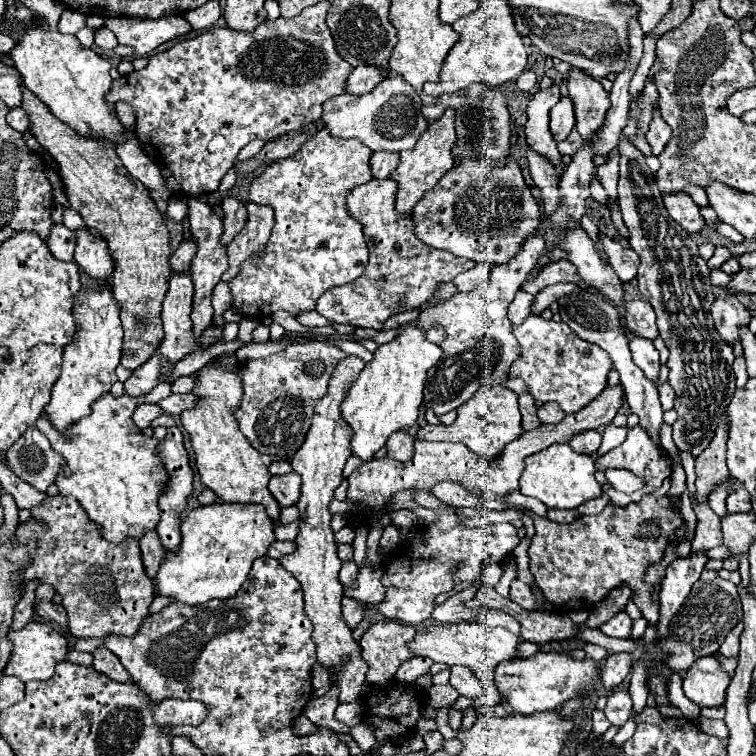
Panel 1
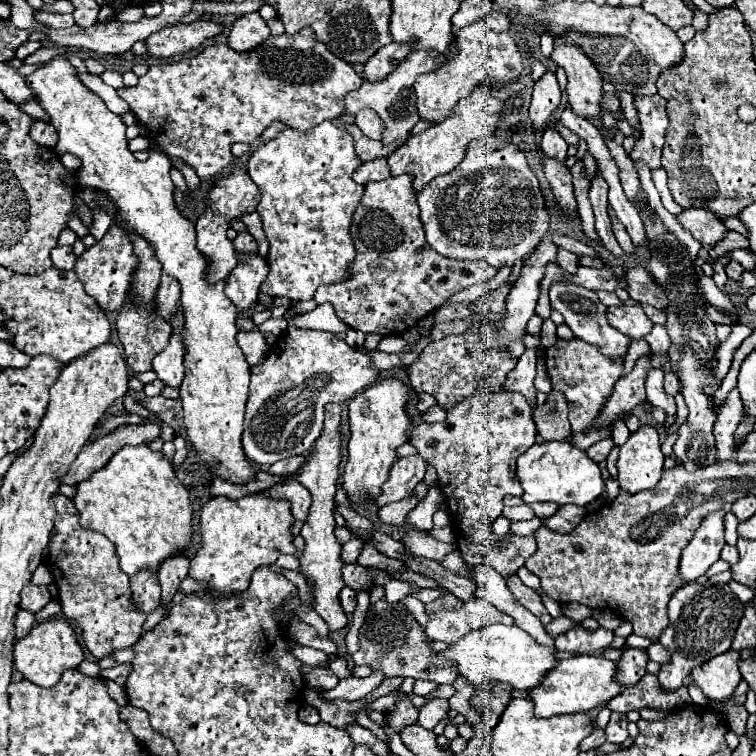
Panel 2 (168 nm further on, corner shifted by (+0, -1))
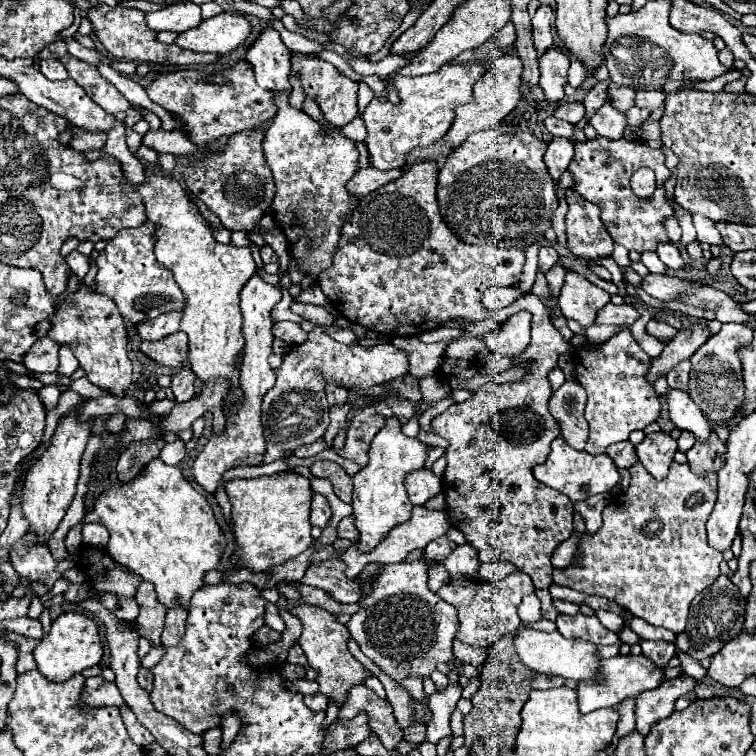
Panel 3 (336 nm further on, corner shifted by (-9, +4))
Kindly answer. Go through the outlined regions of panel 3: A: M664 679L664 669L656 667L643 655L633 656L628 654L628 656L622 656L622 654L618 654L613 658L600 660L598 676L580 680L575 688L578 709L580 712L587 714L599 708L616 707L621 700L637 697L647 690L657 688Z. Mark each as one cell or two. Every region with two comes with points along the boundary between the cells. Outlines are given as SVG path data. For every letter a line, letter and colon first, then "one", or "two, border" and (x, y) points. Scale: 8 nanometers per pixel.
A: one

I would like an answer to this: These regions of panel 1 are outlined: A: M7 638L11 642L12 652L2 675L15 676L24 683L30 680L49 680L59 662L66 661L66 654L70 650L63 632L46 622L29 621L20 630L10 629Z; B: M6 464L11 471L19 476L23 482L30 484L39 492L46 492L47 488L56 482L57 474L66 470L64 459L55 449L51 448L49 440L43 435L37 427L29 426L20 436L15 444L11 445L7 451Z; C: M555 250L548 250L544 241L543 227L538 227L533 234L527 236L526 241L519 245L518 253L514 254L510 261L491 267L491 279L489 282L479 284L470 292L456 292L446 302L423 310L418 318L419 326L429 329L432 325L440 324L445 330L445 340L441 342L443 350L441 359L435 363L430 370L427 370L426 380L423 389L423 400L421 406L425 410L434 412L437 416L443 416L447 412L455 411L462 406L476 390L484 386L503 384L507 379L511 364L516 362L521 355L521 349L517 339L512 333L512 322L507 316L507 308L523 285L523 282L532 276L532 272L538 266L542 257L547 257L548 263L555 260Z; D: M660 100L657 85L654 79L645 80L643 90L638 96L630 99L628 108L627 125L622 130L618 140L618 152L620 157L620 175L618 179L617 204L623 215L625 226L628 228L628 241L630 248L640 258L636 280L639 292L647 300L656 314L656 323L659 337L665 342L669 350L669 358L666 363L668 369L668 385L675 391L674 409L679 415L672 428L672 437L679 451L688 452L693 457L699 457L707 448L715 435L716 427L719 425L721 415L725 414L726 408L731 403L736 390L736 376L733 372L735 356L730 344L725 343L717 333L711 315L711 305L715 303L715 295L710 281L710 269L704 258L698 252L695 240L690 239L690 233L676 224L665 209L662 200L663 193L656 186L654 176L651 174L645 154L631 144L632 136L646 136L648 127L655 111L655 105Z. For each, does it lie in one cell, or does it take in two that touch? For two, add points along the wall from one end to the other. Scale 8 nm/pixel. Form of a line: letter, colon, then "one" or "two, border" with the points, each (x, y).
A: one
B: one
C: one
D: one

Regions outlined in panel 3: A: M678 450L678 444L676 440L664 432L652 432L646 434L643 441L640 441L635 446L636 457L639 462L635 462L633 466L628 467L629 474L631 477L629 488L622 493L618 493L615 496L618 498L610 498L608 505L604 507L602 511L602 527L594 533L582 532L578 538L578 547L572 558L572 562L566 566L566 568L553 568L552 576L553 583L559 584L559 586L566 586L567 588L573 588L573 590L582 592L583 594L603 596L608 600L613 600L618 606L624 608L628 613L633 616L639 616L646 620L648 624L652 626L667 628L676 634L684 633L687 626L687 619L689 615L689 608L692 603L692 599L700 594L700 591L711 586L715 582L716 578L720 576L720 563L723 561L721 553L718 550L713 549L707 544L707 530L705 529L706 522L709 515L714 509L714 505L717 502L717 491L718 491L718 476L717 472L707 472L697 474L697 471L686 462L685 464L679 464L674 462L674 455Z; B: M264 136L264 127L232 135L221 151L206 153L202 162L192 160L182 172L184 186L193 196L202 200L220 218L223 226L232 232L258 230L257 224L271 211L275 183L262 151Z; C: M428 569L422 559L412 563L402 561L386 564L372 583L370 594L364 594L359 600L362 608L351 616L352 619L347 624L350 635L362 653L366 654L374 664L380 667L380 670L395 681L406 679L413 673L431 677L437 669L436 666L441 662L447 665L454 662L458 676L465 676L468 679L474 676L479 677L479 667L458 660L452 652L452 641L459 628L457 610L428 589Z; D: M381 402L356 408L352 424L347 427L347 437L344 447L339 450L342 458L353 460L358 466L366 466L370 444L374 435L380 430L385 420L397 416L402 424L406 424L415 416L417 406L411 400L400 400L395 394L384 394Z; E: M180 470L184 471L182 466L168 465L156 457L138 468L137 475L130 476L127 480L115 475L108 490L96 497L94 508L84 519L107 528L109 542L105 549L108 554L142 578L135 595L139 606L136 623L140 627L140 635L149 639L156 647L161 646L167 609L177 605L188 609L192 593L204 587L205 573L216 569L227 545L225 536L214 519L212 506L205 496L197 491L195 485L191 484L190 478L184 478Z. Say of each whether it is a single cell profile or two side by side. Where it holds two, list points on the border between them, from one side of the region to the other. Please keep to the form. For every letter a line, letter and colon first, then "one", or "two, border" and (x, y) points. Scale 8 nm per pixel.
A: two, border (639, 460), (651, 476), (656, 479), (661, 479), (666, 475), (669, 465), (673, 461)
B: one
C: one
D: one
E: two, border (143, 581), (151, 583), (157, 598), (167, 608)

